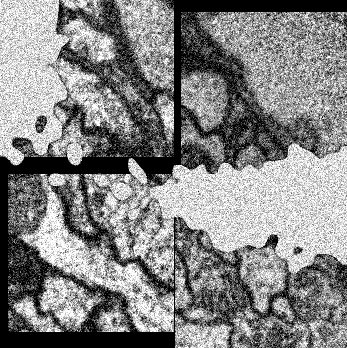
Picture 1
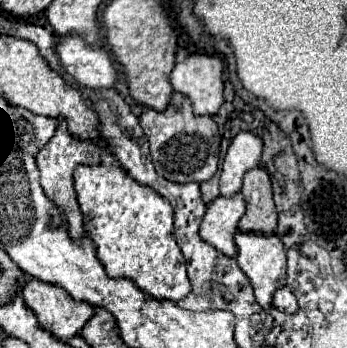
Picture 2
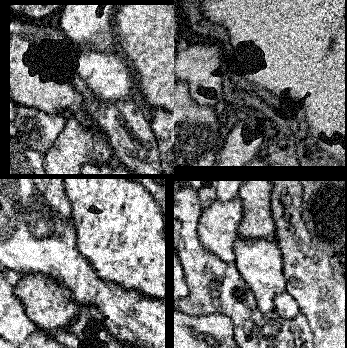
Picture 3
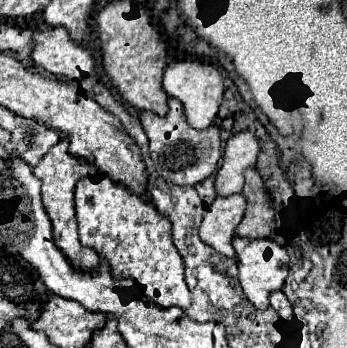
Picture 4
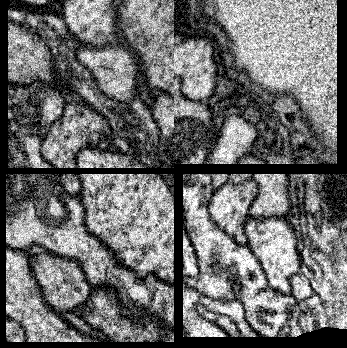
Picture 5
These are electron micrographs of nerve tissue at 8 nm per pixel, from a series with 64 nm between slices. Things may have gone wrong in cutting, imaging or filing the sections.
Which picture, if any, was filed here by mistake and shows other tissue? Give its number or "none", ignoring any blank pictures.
none

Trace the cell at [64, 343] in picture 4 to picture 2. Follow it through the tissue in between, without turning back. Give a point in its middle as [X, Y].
[58, 313]

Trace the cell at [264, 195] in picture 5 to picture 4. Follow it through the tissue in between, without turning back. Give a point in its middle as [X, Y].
[260, 221]

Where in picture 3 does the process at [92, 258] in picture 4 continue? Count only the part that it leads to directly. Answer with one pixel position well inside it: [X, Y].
[78, 144]

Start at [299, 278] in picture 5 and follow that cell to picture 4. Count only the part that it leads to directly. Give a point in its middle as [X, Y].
[279, 302]

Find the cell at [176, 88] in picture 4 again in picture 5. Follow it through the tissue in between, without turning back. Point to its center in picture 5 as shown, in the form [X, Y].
[193, 60]

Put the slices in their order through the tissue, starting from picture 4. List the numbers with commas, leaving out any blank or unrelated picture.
4, 1, 2, 3, 5

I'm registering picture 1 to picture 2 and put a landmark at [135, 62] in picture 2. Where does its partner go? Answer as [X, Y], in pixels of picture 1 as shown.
[149, 45]

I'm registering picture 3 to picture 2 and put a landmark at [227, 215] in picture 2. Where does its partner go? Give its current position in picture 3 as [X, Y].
[224, 221]

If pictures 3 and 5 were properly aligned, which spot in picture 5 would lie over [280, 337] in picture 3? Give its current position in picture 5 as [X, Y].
[292, 320]

